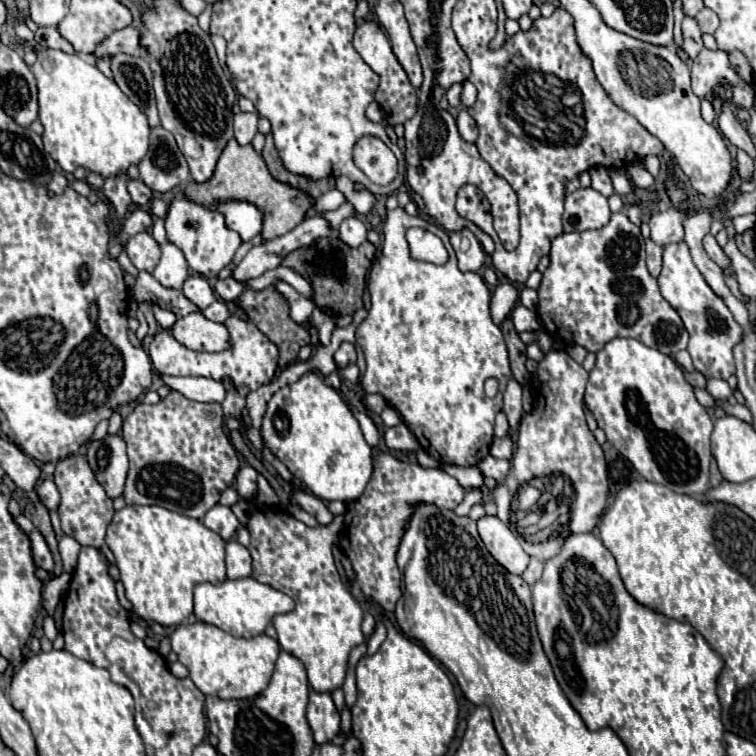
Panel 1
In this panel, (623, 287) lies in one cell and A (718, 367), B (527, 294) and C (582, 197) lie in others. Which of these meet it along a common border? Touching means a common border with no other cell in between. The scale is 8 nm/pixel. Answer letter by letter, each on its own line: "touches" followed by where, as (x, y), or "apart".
A: touches (676, 311)
B: touches (537, 300)
C: touches (589, 229)

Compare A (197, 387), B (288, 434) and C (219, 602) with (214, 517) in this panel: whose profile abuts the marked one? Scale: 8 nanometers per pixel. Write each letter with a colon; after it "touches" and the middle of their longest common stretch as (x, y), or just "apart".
A: apart
B: apart
C: apart

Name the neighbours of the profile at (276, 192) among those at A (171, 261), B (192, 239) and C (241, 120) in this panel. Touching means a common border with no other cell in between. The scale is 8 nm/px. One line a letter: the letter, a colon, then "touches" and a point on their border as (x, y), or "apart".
A: apart
B: touches (196, 201)
C: touches (239, 143)

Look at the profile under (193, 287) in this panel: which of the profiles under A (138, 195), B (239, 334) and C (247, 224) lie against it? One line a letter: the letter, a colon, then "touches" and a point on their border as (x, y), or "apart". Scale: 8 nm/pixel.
A: apart
B: apart
C: apart

